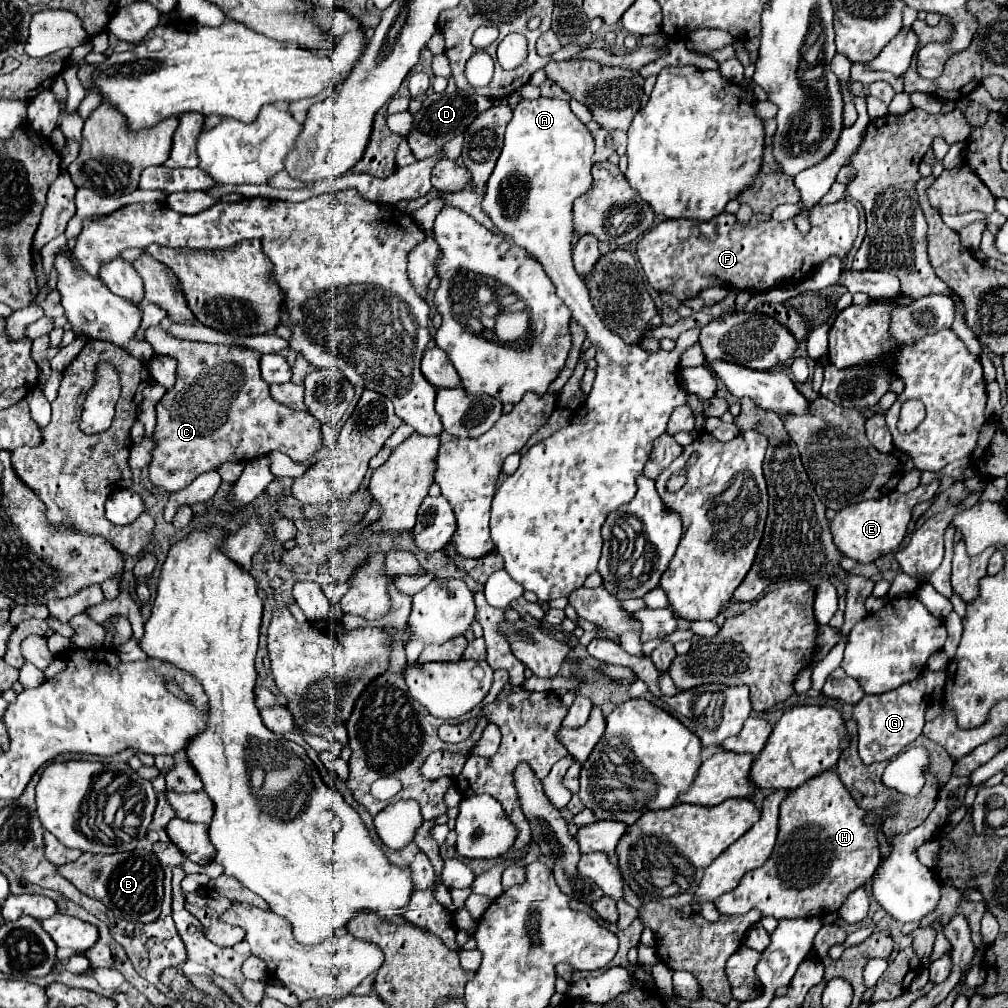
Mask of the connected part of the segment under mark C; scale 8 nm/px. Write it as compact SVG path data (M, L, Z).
M164 324L144 330L144 340L152 342L156 354L170 352L178 356L176 384L156 404L156 430L154 450L150 462L150 482L166 492L178 492L192 484L192 480L204 472L218 470L226 462L248 462L258 456L266 456L274 450L288 454L294 462L310 460L322 448L322 430L318 420L308 412L296 412L284 404L272 400L268 384L260 376L260 352L240 346L218 346L206 342L180 340L164 330Z

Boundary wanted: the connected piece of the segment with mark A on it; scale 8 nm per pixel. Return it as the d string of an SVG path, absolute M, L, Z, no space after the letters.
M536 98L522 100L514 108L514 118L506 128L506 140L496 168L486 184L486 196L482 202L484 212L492 218L494 226L514 240L518 246L526 248L546 270L556 286L556 294L570 308L572 318L588 332L588 340L596 346L596 380L588 400L574 410L572 422L552 434L550 438L534 444L520 460L520 468L508 476L496 490L490 516L490 532L496 544L496 552L504 558L504 570L520 584L524 590L534 592L538 600L554 600L568 596L572 590L580 588L584 580L596 572L600 560L602 536L600 528L610 514L622 504L630 502L636 492L636 476L642 472L652 442L656 436L666 432L668 418L676 406L686 404L688 392L678 384L678 362L680 354L698 342L700 328L692 328L680 334L676 348L672 352L646 352L638 344L626 344L610 332L598 318L584 280L576 274L572 264L572 202L590 188L590 168L592 168L594 140L588 128L572 114L570 104L558 98Z

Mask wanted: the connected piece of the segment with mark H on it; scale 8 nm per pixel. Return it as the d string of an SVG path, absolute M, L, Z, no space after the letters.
M834 770L822 772L814 776L812 780L806 780L806 784L798 786L794 792L788 792L788 796L780 804L780 822L778 822L778 838L776 846L772 850L772 856L766 860L764 866L750 870L744 874L740 884L722 894L714 900L714 906L720 914L746 914L752 908L760 910L762 916L772 916L776 920L792 920L792 918L810 918L810 916L824 916L830 912L838 912L840 906L846 902L848 894L860 888L866 880L870 880L878 868L880 862L880 848L876 834L878 830L874 826L864 824L866 810L858 808L850 792L840 782L838 774Z

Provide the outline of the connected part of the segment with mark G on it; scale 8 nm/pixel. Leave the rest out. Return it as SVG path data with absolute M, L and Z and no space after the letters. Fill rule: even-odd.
M922 672L918 680L904 684L888 694L864 696L854 704L852 718L858 724L858 752L864 764L874 764L898 756L908 744L912 744L924 726L924 710L930 704L930 694L938 684L944 684L944 672Z

